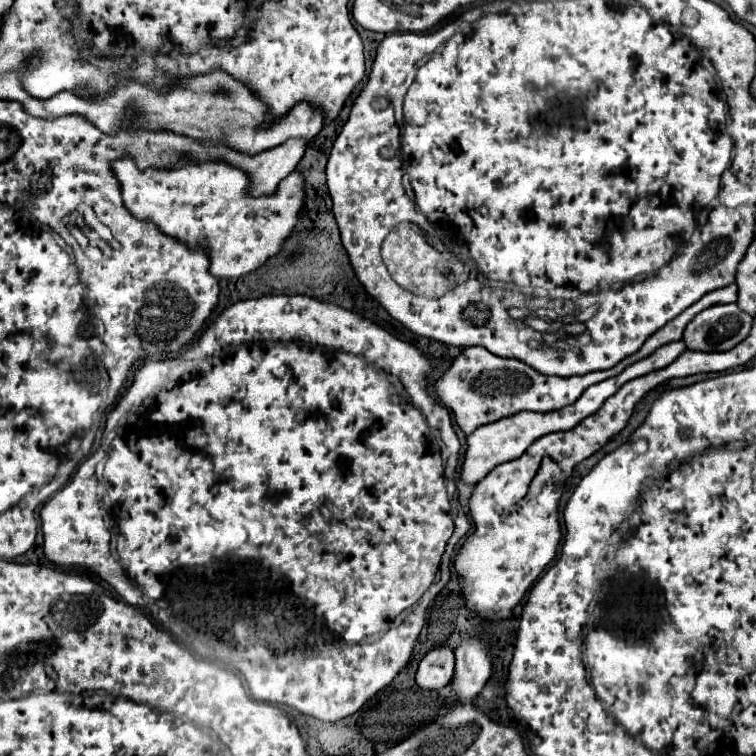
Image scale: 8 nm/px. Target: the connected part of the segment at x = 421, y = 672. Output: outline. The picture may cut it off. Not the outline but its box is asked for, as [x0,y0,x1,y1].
[416,648,454,690]

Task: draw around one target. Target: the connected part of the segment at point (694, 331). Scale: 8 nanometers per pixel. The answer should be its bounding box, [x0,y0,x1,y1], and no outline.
[684,304,752,352]

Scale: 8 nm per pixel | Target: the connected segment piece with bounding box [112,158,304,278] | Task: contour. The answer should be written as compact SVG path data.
M121 158L112 163L112 169L120 184L122 184L122 198L124 206L142 220L154 220L166 234L176 236L196 246L206 246L210 254L210 272L214 276L242 276L254 268L260 268L272 254L276 254L284 240L290 236L298 222L298 212L304 204L304 178L300 172L292 172L286 180L280 182L278 190L270 196L252 198L248 194L248 178L240 168L234 168L226 162L206 162L206 164L184 164L176 170L146 170L138 172L134 161L125 161Z

